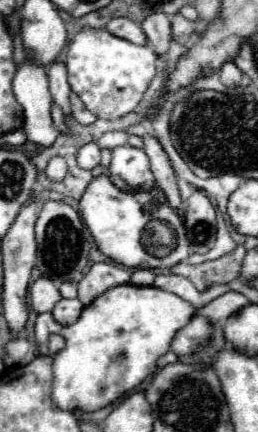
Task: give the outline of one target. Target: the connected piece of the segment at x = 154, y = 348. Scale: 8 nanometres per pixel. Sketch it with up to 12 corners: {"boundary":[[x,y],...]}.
{"boundary":[[115,286],[61,326],[35,320],[53,402],[95,412],[157,372],[195,308]]}

